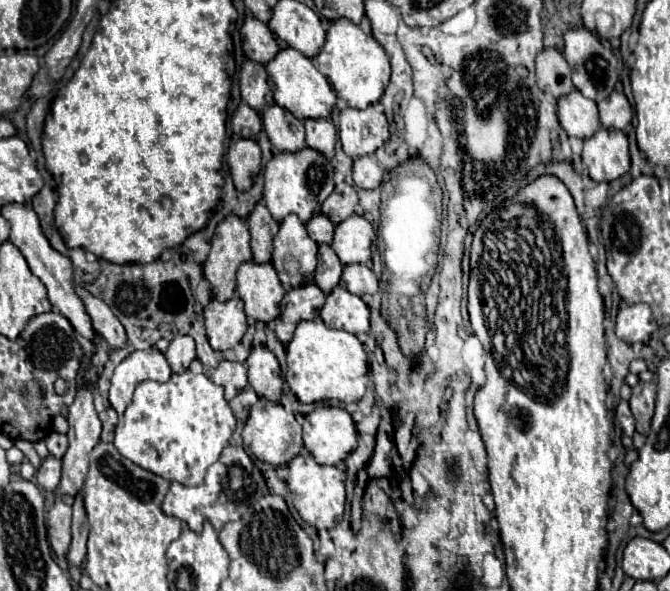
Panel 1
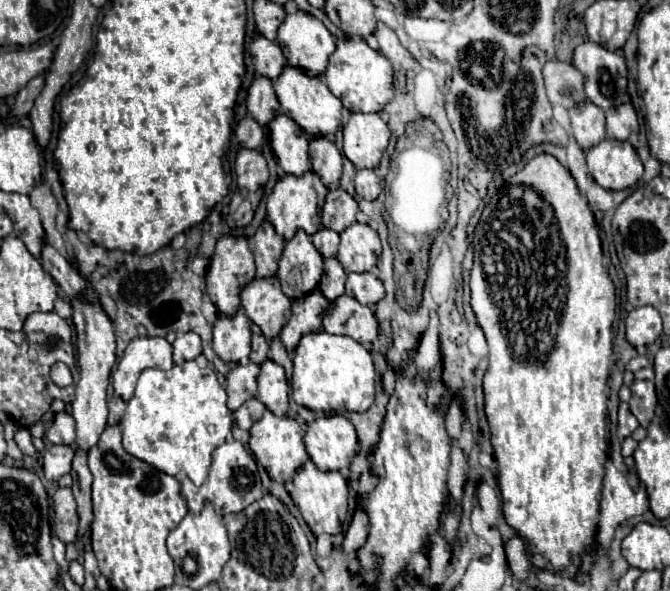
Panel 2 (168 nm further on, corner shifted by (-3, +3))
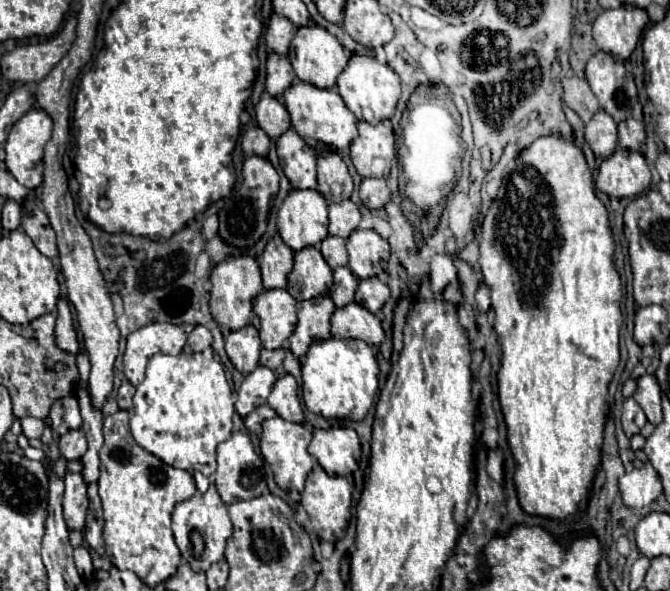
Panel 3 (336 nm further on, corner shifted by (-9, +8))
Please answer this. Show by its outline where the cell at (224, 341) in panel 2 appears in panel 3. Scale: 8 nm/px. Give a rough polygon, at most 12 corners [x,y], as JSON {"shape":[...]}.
{"shape":[[252,325],[226,337],[232,365],[248,375],[258,367],[260,337]]}

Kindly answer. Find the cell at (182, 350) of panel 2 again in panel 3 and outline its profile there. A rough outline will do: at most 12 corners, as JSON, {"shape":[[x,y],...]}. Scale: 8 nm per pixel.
{"shape":[[196,325],[188,335],[186,353],[212,345],[212,333]]}

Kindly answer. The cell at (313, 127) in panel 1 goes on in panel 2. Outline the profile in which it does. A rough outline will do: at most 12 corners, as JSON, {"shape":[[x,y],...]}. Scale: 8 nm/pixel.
{"shape":[[328,136],[310,138],[312,170],[332,188],[342,156]]}

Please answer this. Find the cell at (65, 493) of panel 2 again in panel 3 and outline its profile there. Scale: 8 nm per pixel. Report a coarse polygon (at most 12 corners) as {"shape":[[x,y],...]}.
{"shape":[[66,473],[64,519],[84,529],[88,495],[82,473]]}

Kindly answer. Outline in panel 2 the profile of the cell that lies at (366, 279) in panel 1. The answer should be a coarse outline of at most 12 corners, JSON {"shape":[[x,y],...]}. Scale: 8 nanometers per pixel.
{"shape":[[350,272],[346,286],[358,302],[376,304],[384,284],[370,272]]}

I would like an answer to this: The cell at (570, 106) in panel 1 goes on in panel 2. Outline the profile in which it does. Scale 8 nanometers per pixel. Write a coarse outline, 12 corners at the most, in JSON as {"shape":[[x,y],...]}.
{"shape":[[592,102],[568,110],[580,148],[606,138],[604,110]]}

